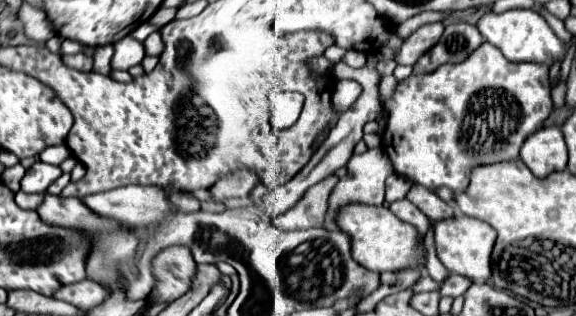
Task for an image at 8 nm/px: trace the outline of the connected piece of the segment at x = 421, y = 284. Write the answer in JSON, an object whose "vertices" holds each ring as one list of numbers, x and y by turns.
{"vertices":[[425,273,425,275,411,287,411,291,413,291,413,293,421,293,421,291,437,291,437,285,439,285,439,283,433,281,433,279]]}

